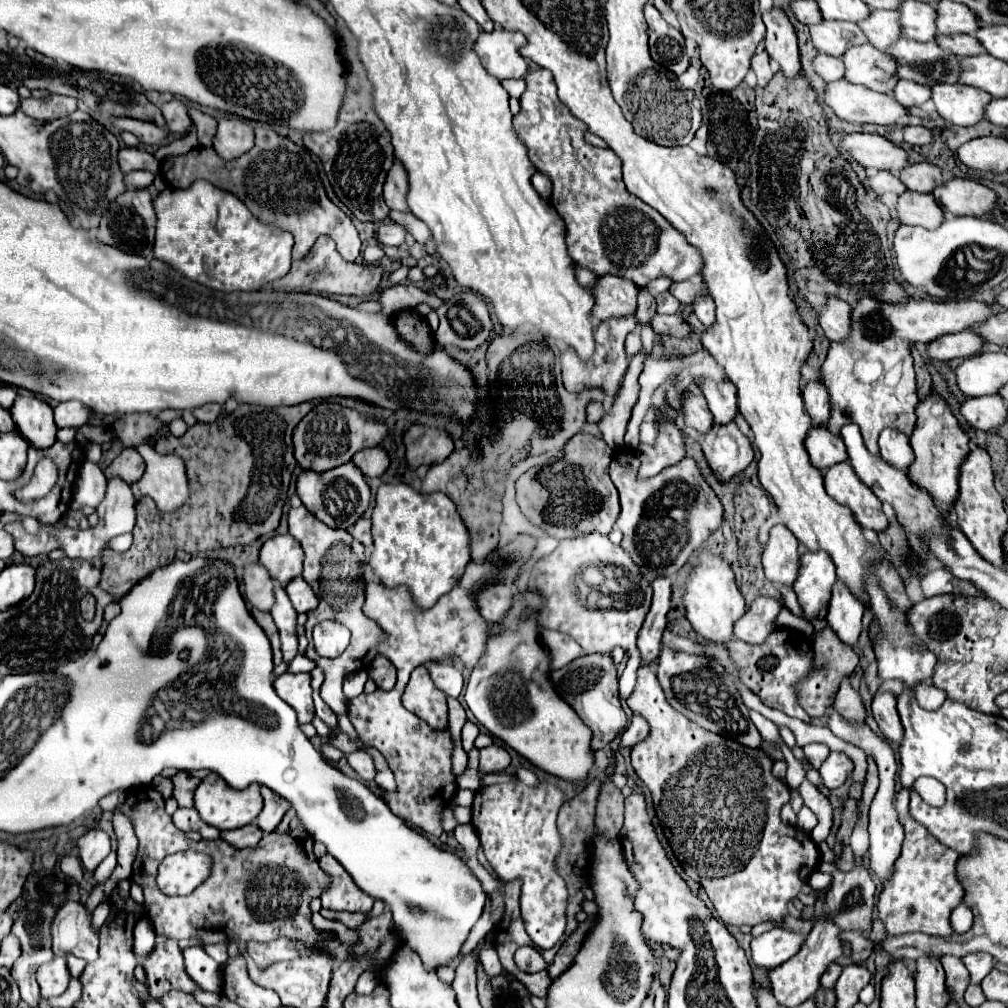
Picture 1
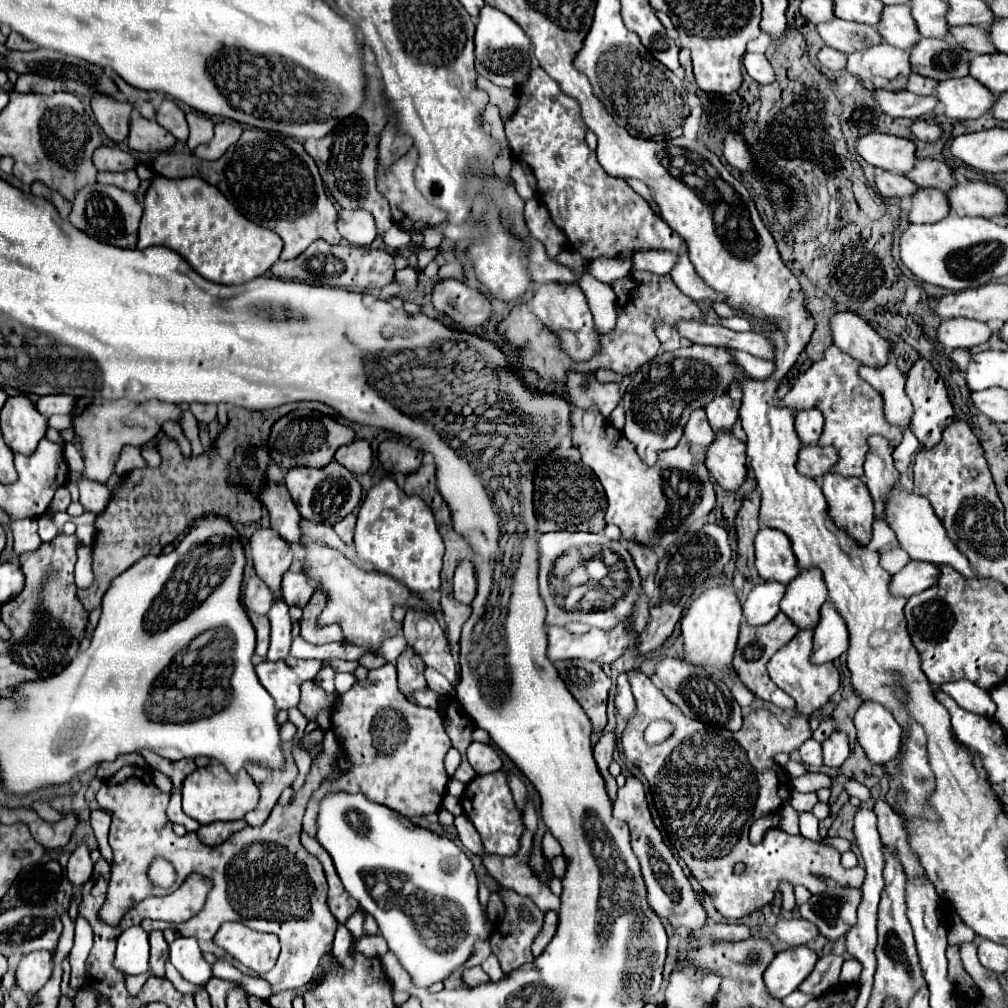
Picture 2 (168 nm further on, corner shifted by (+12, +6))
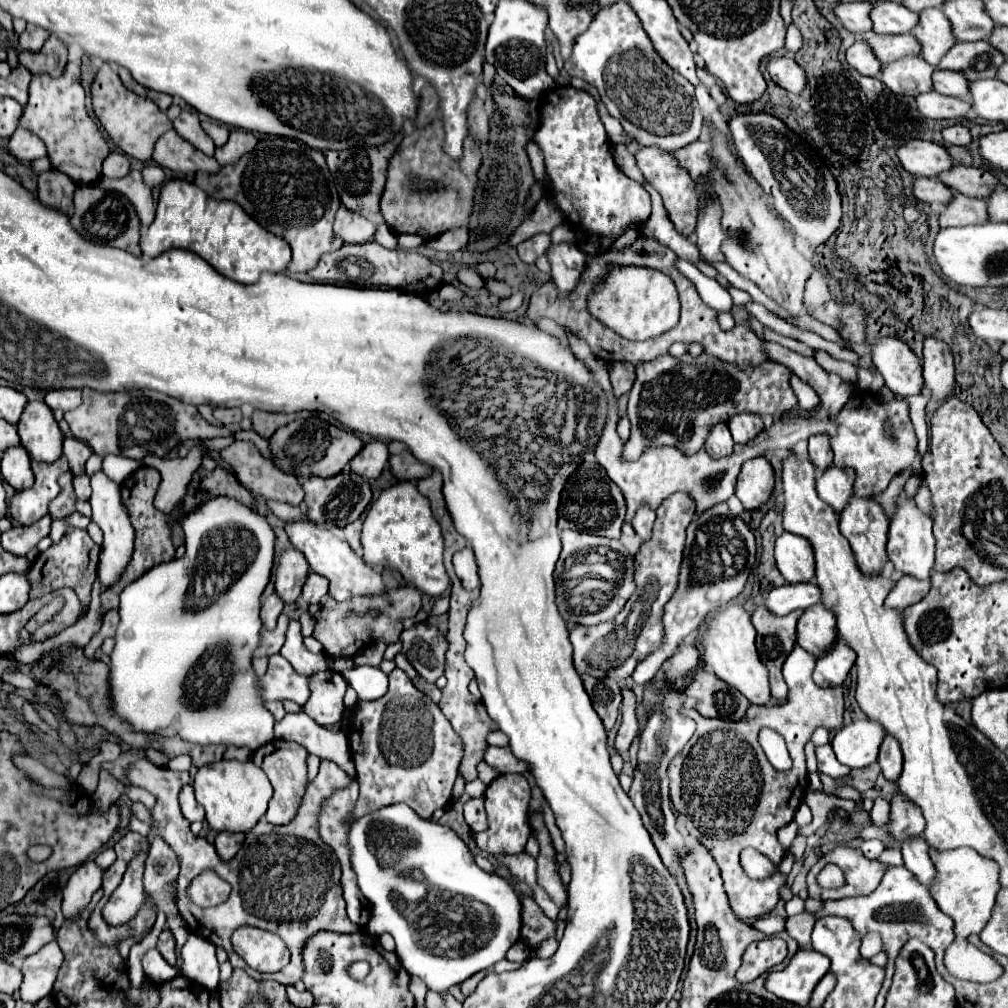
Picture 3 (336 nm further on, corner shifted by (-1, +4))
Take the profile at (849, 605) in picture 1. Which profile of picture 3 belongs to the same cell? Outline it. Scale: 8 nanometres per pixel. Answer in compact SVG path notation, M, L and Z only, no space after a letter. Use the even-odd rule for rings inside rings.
M839 638L831 652L817 660L813 678L817 686L841 686L855 662L855 652Z

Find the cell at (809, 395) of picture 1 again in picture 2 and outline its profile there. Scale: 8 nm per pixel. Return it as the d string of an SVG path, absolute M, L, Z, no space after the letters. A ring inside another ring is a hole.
M808 408L800 410L796 414L796 434L802 440L802 444L816 444L820 434L822 434L824 418L818 408Z

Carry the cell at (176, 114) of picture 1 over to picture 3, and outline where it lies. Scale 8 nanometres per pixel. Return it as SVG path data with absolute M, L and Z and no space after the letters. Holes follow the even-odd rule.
M181 112L181 116L177 120L173 120L173 128L187 140L191 142L195 148L199 148L201 152L205 152L207 156L213 156L215 152L215 144L211 142L211 138L203 132L199 118L191 112Z

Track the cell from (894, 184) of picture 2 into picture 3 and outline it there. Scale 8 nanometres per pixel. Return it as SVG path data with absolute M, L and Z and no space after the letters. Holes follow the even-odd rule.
M917 178L913 186L913 194L921 202L941 202L949 204L953 198L953 190L945 186L939 178Z

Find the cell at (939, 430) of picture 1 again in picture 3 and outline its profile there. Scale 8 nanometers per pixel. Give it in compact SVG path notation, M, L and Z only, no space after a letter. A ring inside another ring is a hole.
M925 338L923 342L923 378L925 390L933 400L945 400L955 388L953 354L947 344L937 338Z

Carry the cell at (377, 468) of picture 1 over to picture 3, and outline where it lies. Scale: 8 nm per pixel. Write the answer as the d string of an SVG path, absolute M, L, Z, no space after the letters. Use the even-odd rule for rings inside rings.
M385 442L365 444L363 450L349 462L351 470L363 478L379 478L389 460L389 450Z

